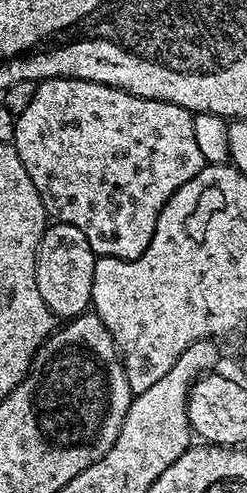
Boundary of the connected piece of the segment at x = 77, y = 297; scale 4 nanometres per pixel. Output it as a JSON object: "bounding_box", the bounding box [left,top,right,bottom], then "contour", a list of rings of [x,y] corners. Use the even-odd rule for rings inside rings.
{"bounding_box":[37,222,97,320],"contour":[[[56,222],[47,229],[38,254],[37,284],[51,314],[59,319],[70,320],[91,307],[97,259],[90,241],[80,228]]]}

